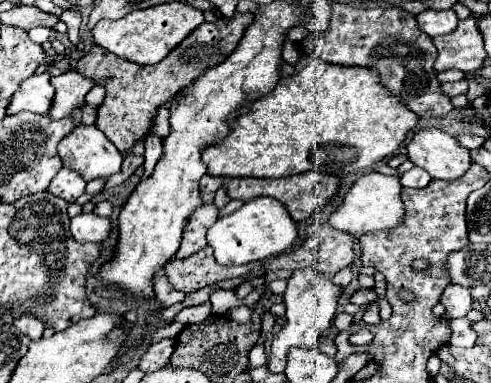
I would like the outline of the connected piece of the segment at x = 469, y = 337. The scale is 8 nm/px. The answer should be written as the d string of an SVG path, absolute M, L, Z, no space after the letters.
M463 317L463 319L447 319L447 325L451 329L451 337L449 337L449 345L457 345L457 347L471 347L475 345L475 331L471 331L471 323Z

